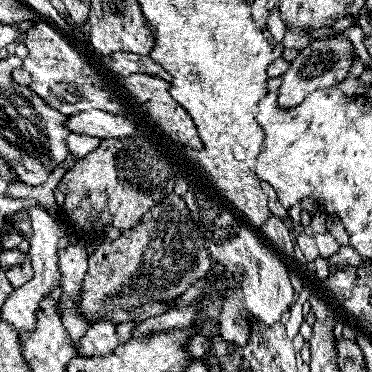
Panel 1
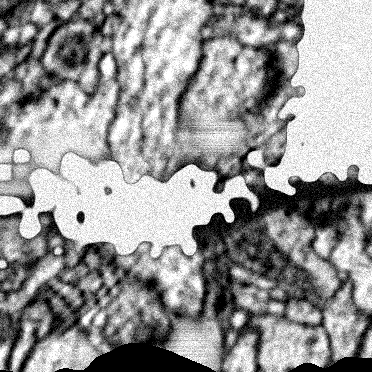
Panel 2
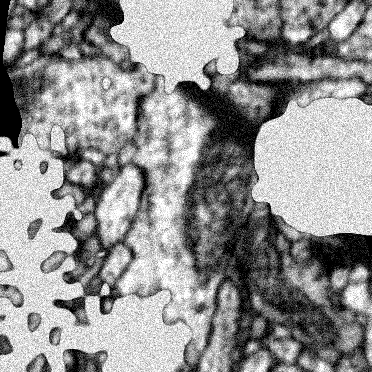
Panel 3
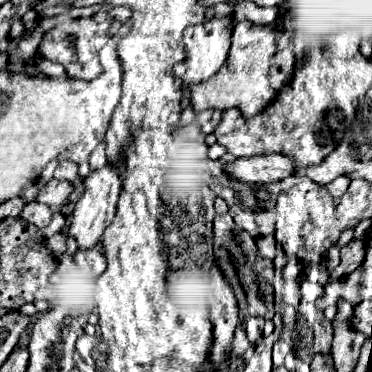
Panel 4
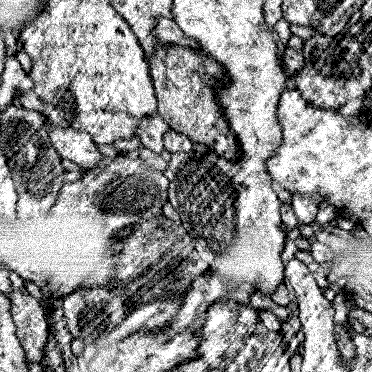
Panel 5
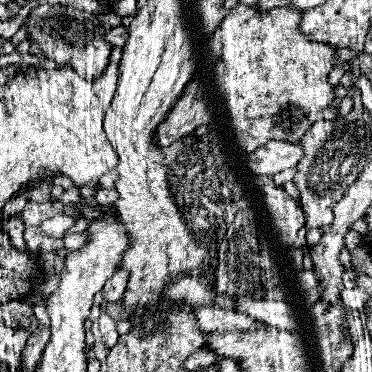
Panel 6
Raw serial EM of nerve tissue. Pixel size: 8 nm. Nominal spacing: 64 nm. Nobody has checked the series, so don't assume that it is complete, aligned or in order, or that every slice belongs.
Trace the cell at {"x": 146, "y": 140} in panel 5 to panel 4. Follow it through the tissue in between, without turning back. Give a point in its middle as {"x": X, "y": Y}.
{"x": 207, "y": 122}

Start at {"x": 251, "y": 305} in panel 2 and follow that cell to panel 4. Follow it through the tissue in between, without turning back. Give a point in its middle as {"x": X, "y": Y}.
{"x": 280, "y": 352}

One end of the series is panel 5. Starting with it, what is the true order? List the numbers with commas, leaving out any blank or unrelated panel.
5, 6, 1, 2, 3, 4

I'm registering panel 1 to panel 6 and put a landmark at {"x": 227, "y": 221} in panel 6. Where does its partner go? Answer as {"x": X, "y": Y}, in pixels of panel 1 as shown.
{"x": 199, "y": 211}

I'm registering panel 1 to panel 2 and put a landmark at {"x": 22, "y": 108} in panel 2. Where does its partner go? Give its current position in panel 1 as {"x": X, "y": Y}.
{"x": 365, "y": 104}

